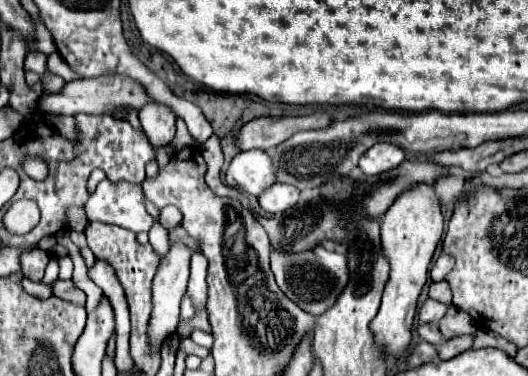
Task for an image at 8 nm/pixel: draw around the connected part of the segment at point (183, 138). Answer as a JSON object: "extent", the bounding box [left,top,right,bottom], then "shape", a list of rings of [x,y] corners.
{"extent":[171,117,195,151],"shape":[[[177,117],[177,133],[175,133],[175,139],[171,141],[171,145],[175,147],[175,151],[181,151],[181,149],[187,147],[187,145],[195,145],[195,141],[193,141],[193,137],[189,135],[187,125],[185,125],[185,121],[183,121],[181,117]]]}

